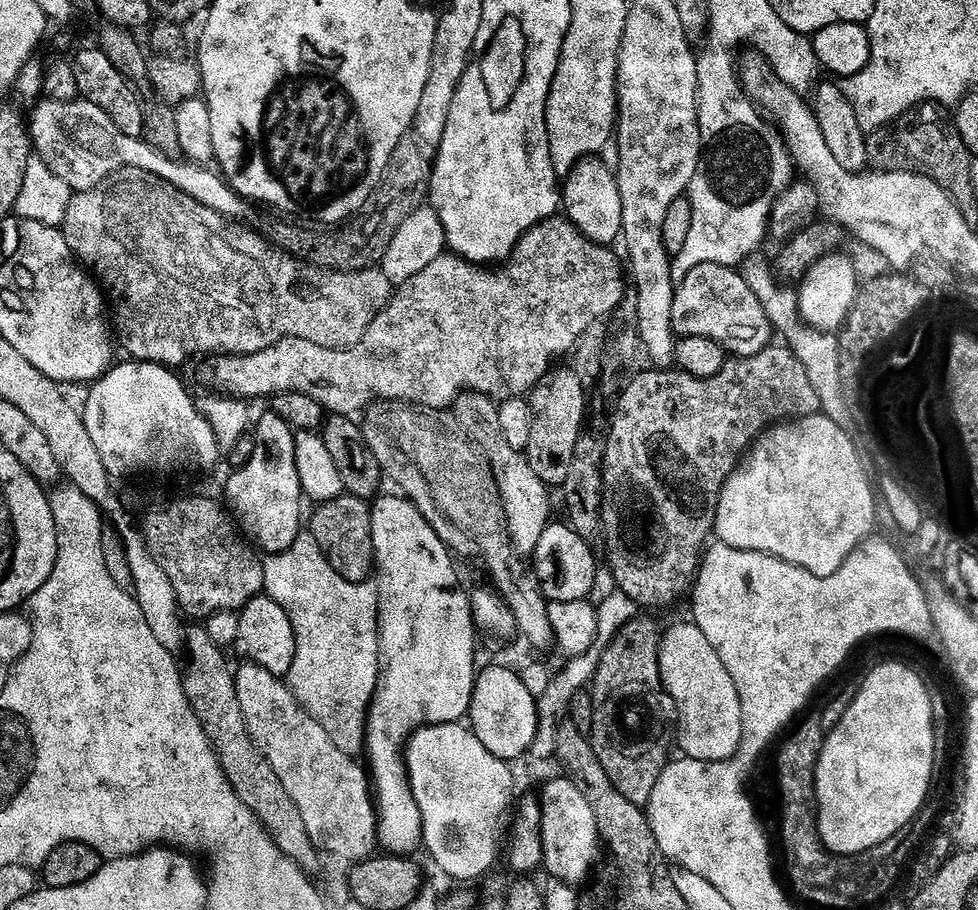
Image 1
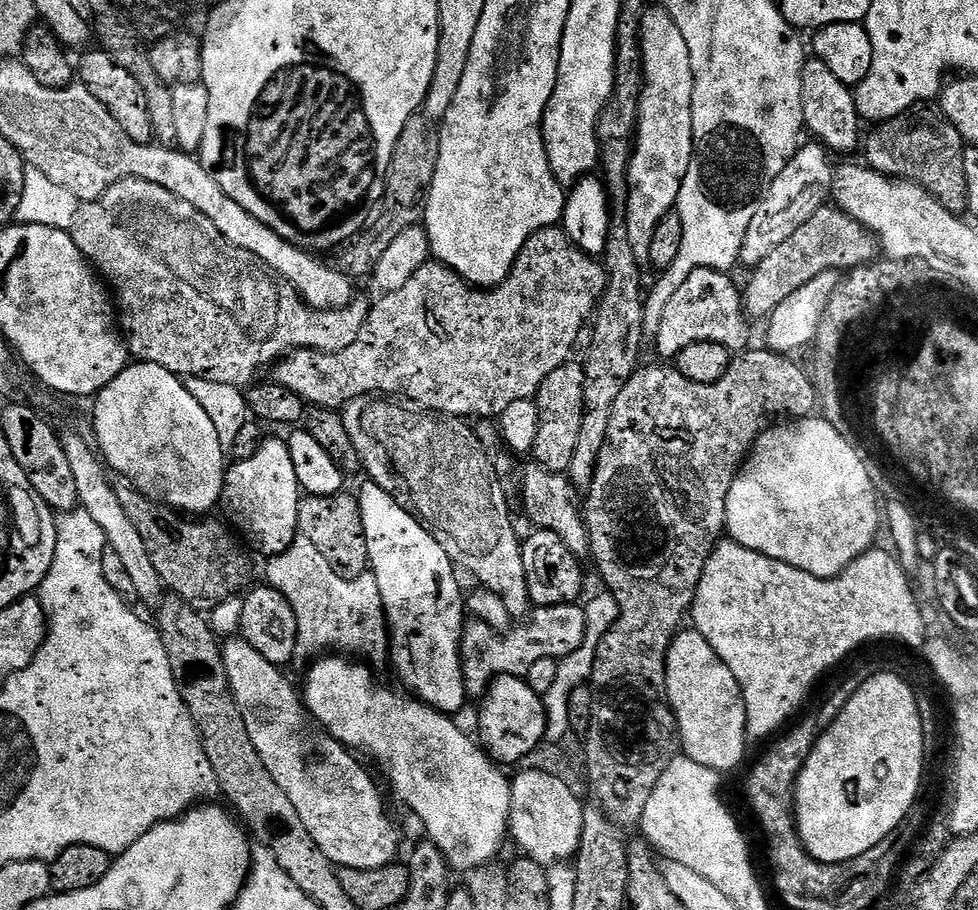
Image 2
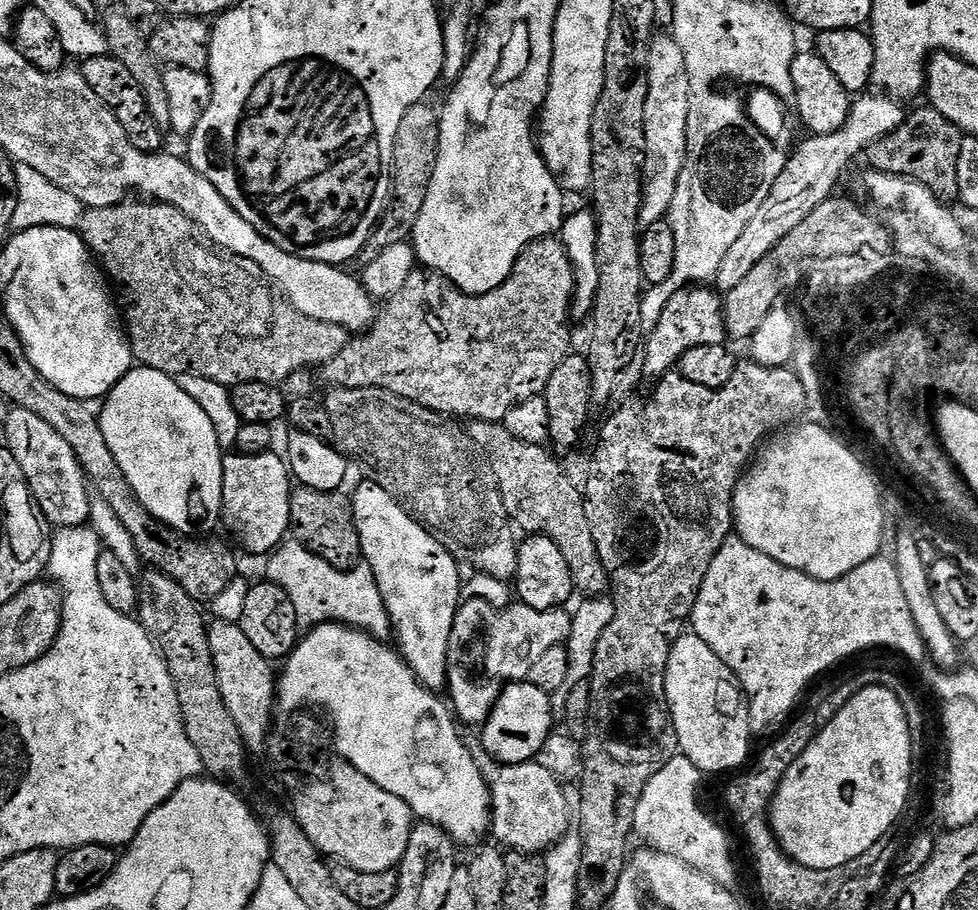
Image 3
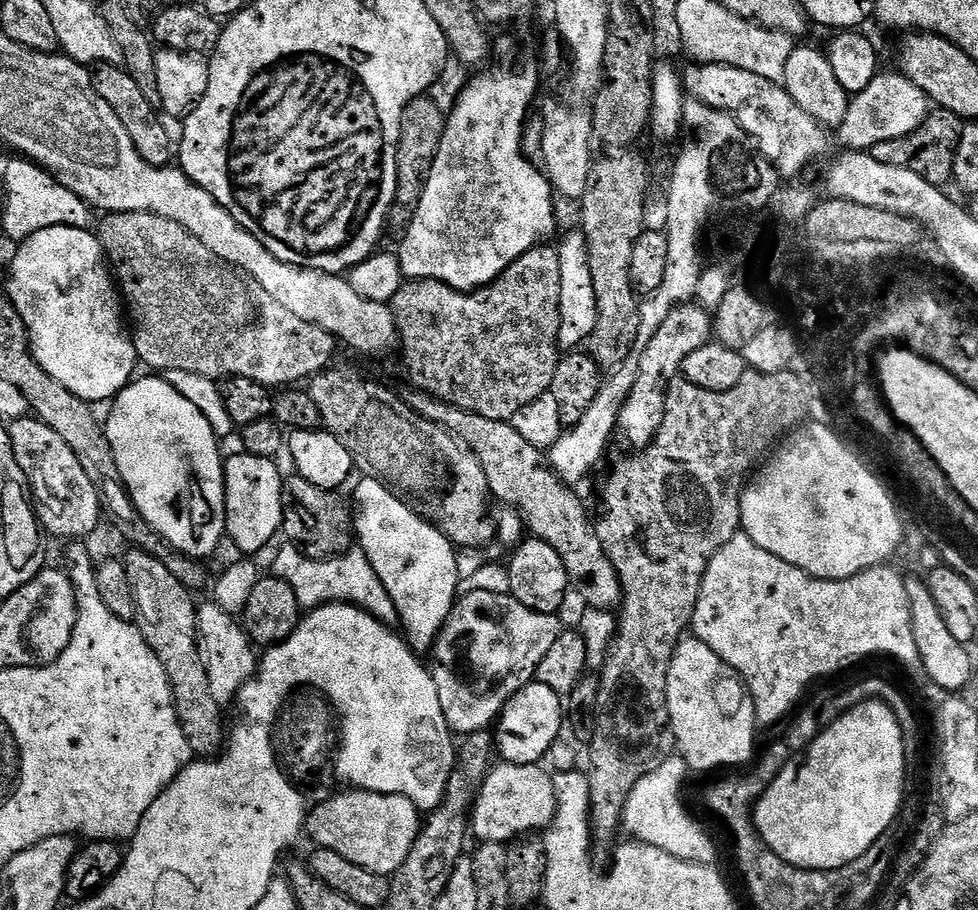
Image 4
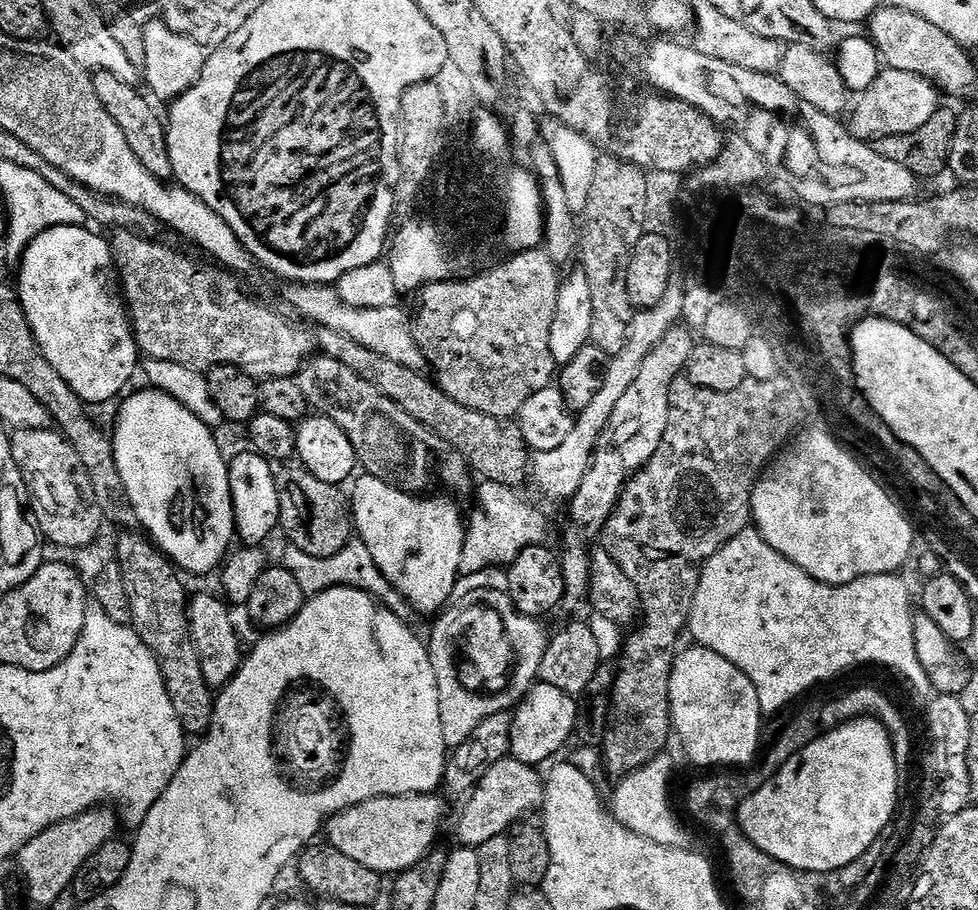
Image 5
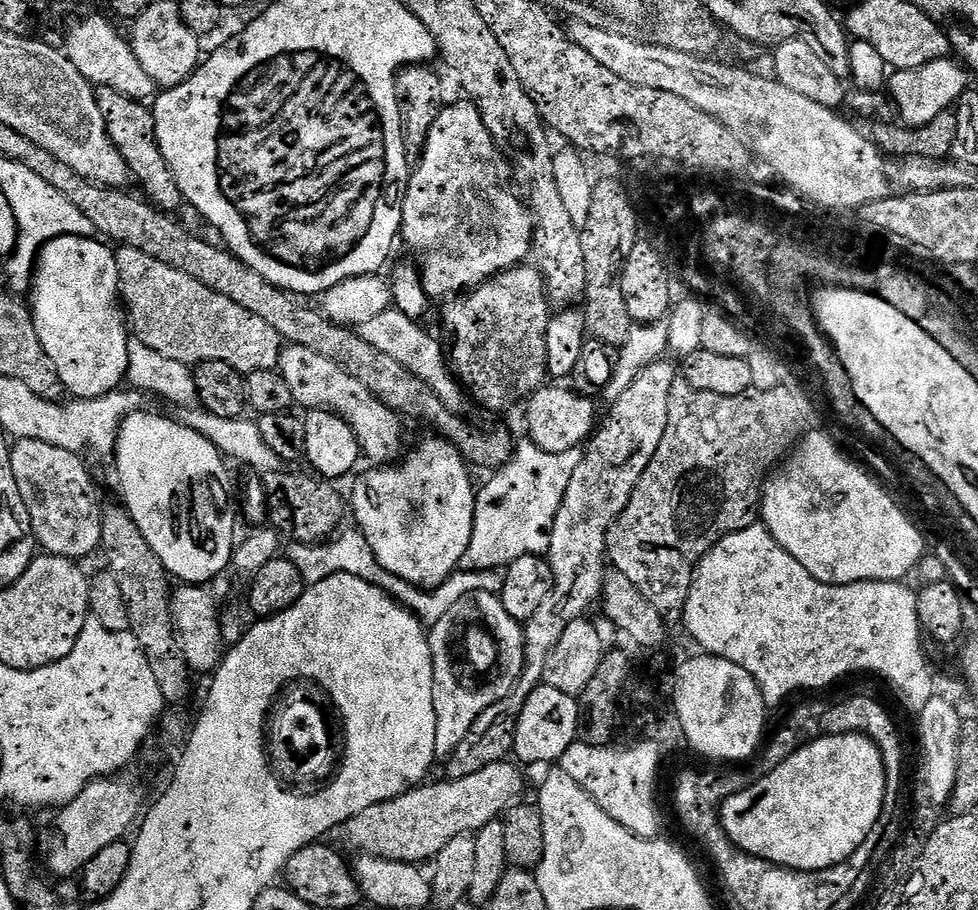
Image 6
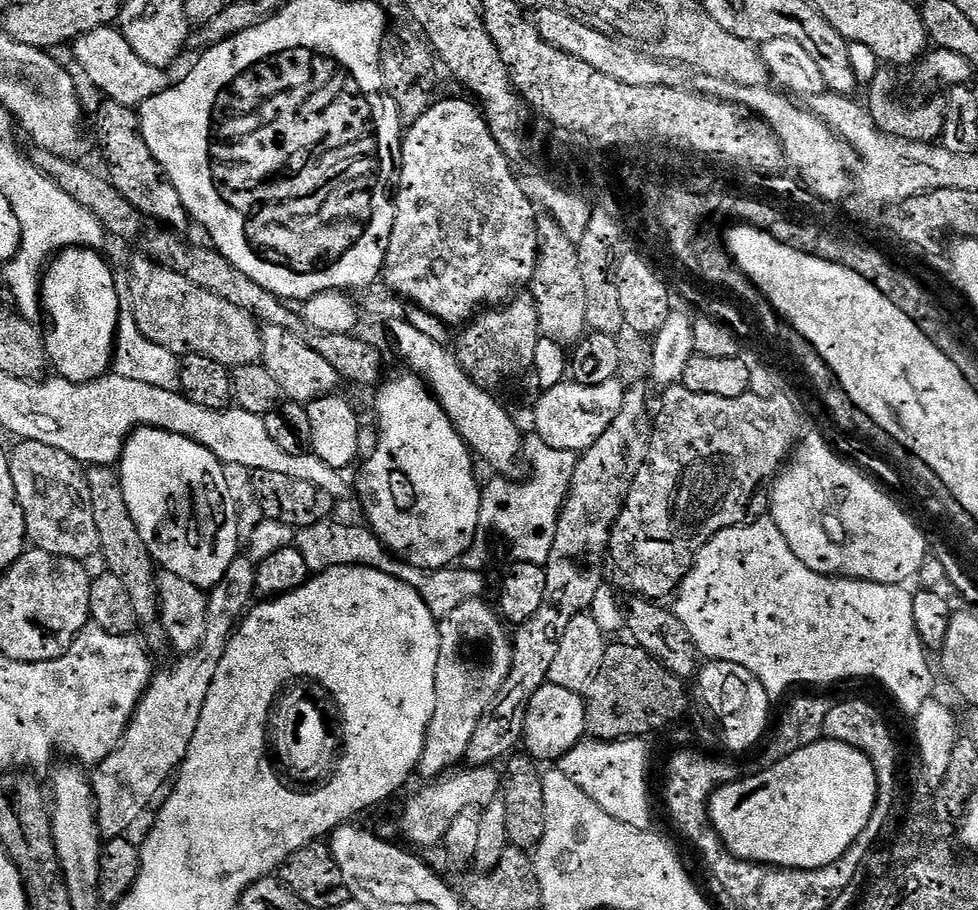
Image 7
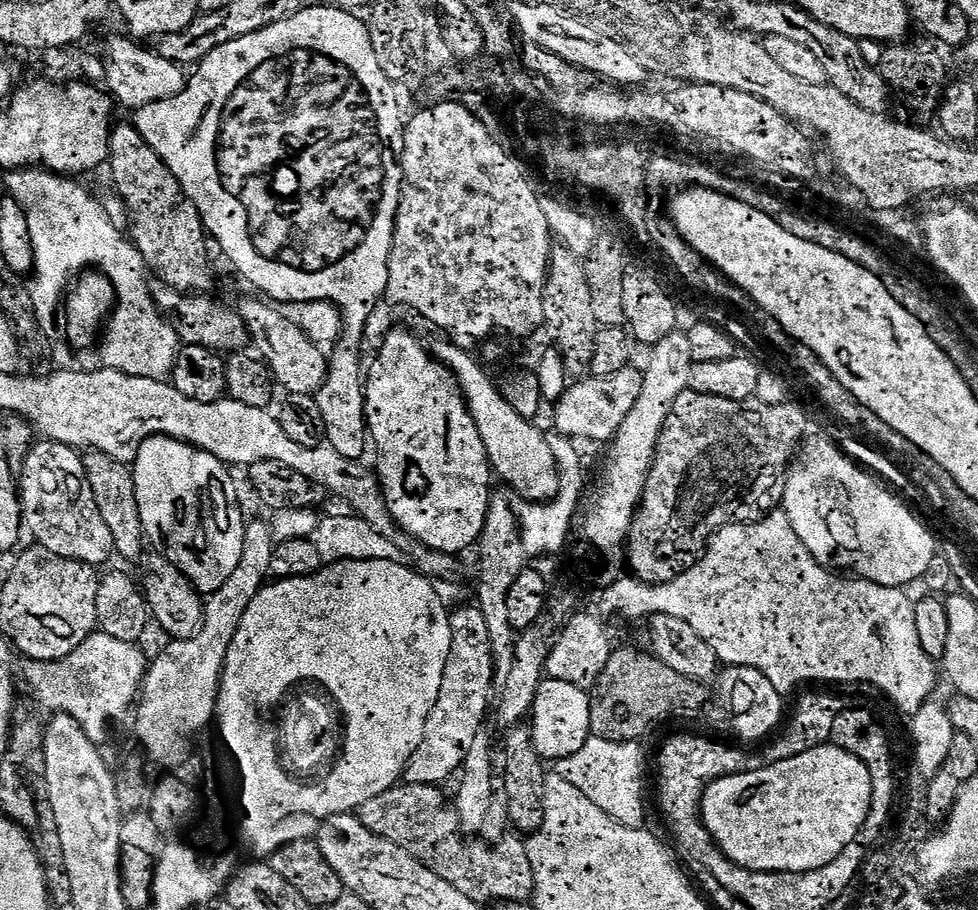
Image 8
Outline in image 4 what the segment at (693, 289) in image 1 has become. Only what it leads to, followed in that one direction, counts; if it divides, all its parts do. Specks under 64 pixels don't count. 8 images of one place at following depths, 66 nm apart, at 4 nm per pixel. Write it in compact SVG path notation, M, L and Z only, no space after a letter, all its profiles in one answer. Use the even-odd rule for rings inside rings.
M689 302L670 310L670 314L666 314L666 322L658 326L658 334L650 338L645 348L639 349L638 378L622 406L618 425L619 439L624 439L632 447L629 449L643 450L651 444L662 426L668 385L681 375L686 358L690 358L694 350L706 346L713 336L714 320L708 309Z

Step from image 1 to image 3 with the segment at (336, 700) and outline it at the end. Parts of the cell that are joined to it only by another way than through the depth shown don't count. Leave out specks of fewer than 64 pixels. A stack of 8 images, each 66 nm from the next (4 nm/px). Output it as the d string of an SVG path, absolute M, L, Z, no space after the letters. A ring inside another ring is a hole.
M295 538L285 539L266 561L267 579L286 590L291 602L294 602L296 620L301 629L311 630L318 624L337 623L368 632L375 640L387 641L393 635L392 619L388 617L378 582L367 562L347 570L336 568L330 562L318 558Z

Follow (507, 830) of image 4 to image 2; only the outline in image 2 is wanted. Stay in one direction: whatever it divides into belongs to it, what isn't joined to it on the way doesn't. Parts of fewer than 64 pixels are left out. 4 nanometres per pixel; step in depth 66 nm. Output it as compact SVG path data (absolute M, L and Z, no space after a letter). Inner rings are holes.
M520 770L517 773L510 780L512 793L508 830L511 839L516 839L525 857L543 866L571 861L582 842L585 805L574 798L561 779L535 771Z

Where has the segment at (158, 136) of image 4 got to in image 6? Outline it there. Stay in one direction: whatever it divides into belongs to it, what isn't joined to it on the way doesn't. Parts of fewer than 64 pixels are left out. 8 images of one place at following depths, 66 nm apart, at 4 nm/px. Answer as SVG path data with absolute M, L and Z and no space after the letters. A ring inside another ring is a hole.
M96 88L98 110L102 110L102 118L106 122L106 130L114 142L114 146L122 154L131 179L140 183L139 191L157 208L172 214L175 208L182 204L178 190L178 182L158 146L156 123L152 117L152 109L147 103L130 98L118 90Z

